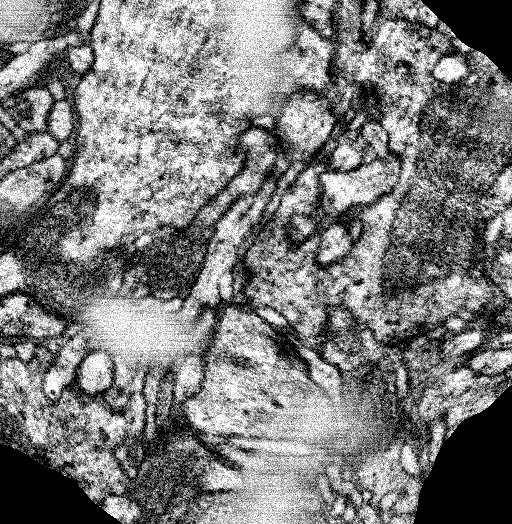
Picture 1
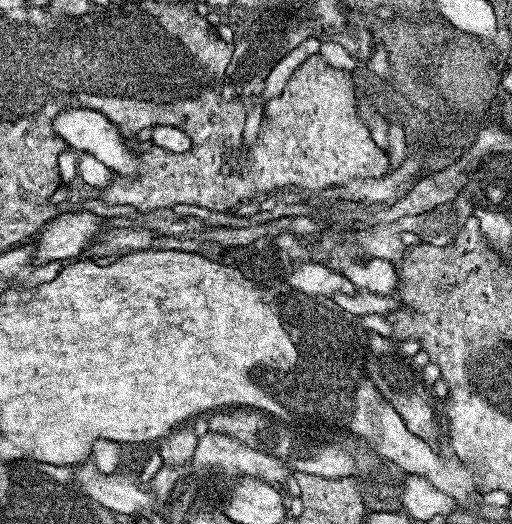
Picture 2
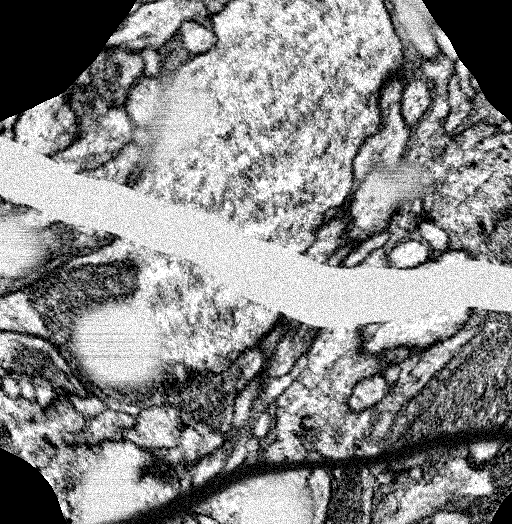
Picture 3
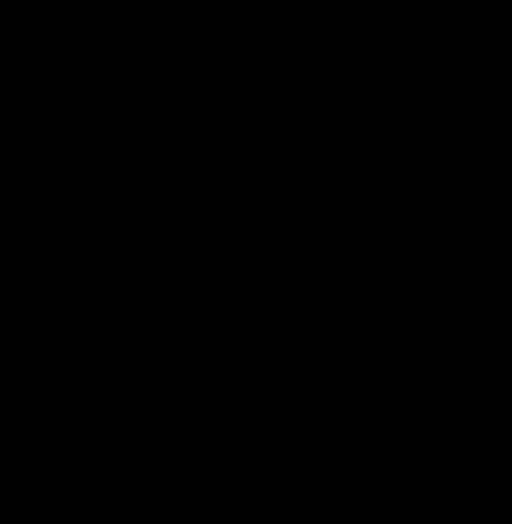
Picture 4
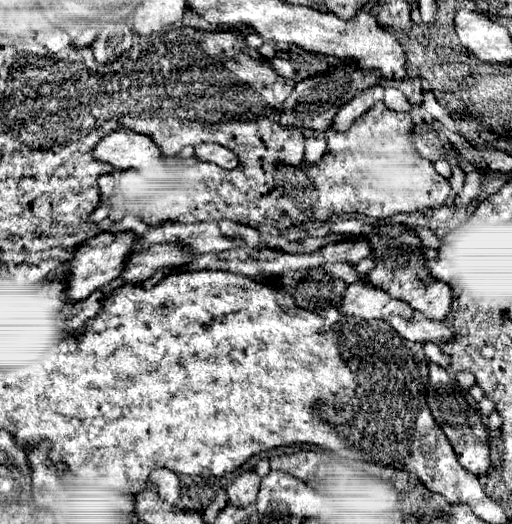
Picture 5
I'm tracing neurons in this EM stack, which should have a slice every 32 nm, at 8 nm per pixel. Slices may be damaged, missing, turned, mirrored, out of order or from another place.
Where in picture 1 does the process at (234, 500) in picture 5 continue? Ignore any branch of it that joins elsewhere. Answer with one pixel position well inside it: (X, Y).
(60, 123)

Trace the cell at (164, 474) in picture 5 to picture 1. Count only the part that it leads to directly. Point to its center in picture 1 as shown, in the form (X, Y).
(81, 58)

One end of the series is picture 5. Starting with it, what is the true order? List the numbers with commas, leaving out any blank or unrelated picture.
5, 2, 3, 1

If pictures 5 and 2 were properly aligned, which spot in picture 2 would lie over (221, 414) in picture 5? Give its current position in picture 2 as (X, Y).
(162, 379)

